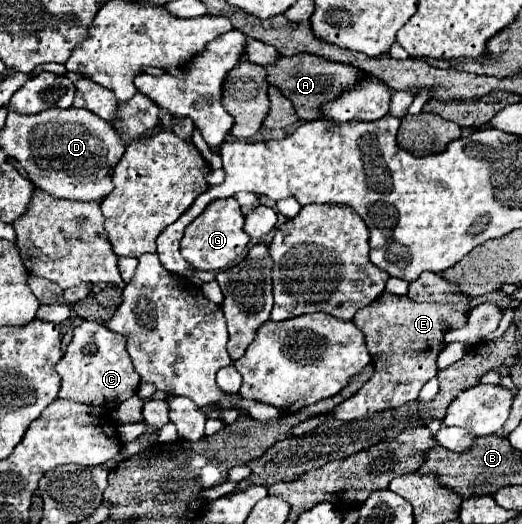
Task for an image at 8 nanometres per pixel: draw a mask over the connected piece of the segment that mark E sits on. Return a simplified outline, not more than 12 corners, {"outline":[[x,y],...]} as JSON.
{"outline":[[384,292],[352,322],[374,376],[326,416],[348,422],[416,400],[438,374],[444,332],[456,304]]}

